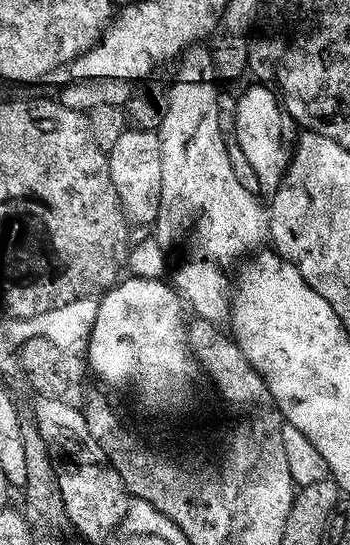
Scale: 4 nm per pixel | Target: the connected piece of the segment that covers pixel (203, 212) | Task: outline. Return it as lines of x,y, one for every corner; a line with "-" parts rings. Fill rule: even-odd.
192,45
179,56
179,72
175,75
175,84
170,84
167,92
167,112
158,130
161,141
161,209
153,224
153,237
173,260
174,267
176,263
173,287
185,300
186,306
191,306
198,318
219,325
231,314
233,268
268,242
269,215
264,204
263,207
259,204
260,196
243,188
233,173
233,165
229,165
221,125
217,125
217,101
221,91
215,88
215,56
210,46
203,46
207,45

